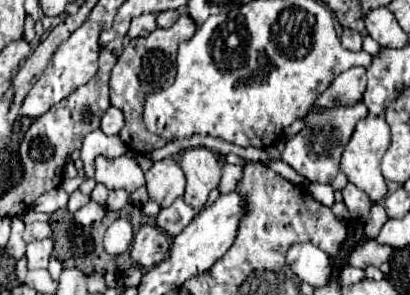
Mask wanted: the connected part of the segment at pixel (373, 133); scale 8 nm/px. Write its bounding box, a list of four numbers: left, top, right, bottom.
[341,114,391,204]

